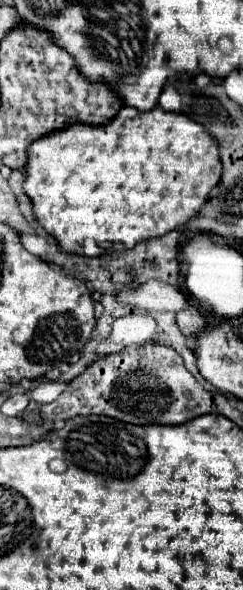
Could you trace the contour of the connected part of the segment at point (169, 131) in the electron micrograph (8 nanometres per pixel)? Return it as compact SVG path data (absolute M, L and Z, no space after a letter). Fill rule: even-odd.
M161 105L151 111L123 107L115 115L115 121L103 125L103 129L91 129L87 123L67 125L67 129L59 129L59 133L49 133L49 137L33 141L27 153L29 161L23 189L33 201L35 217L65 251L87 257L99 255L99 249L131 249L145 239L165 235L185 225L199 213L221 177L217 141L189 115L165 111Z

